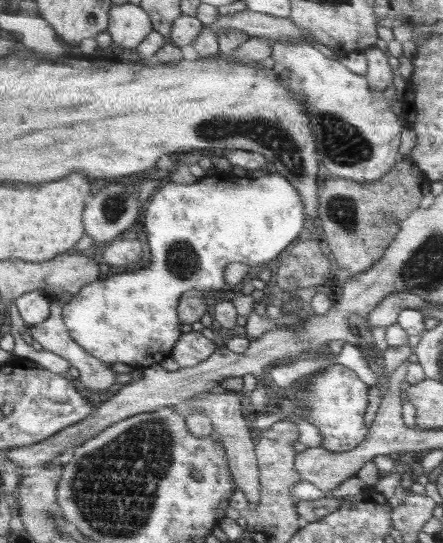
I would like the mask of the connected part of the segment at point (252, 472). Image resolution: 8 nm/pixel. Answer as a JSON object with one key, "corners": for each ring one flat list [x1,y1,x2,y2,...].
{"corners":[[212,391,205,394,197,394,180,402,174,404,175,412,183,415,185,418,193,411,203,411,212,422,212,427,215,433,218,434,221,444,223,444,227,459,229,460,230,471,237,483,237,488,245,491,247,499,254,506,260,503,260,474,258,469,258,462,254,452,254,444,249,436,250,429,247,427,245,419,243,418,243,410,241,405,242,396,233,391]]}

